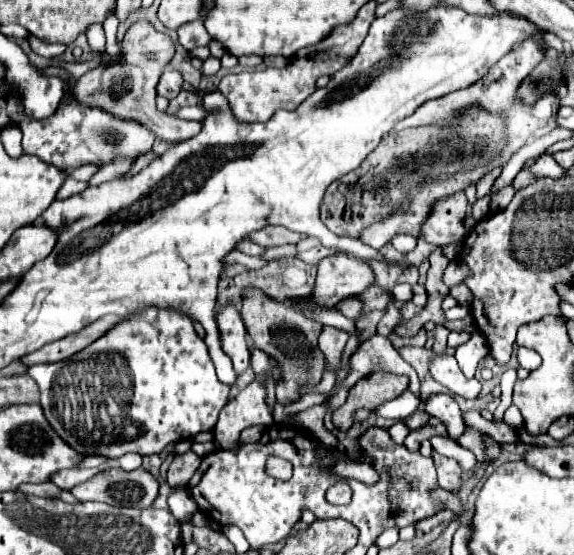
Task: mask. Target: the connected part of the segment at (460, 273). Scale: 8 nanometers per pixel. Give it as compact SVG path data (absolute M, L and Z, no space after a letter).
M462 261L450 262L448 267L445 269L443 274L443 282L450 289L451 287L457 285L464 279L470 275L470 269Z

